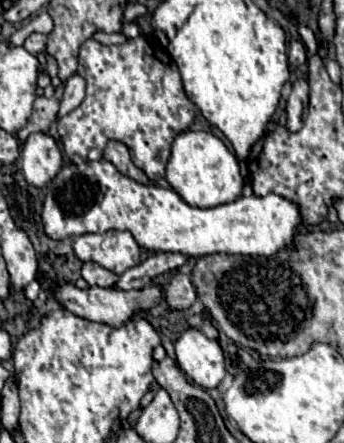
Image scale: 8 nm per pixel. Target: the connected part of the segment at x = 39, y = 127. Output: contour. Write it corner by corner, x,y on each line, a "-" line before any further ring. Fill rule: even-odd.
57,88
53,98
37,98
37,100
35,100
33,116
31,116
29,124
27,124
23,130
17,132
17,138
19,138
19,140
27,140
29,134
33,134
33,132
49,132
51,122
57,118
61,94
63,94
63,88

